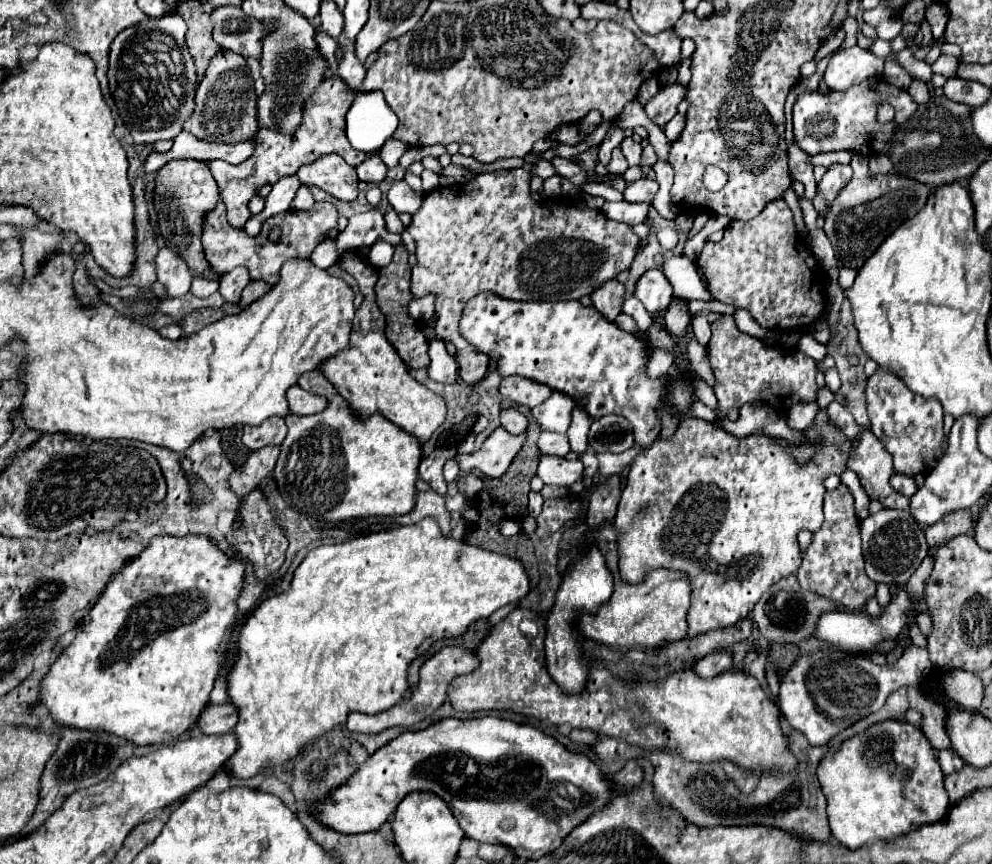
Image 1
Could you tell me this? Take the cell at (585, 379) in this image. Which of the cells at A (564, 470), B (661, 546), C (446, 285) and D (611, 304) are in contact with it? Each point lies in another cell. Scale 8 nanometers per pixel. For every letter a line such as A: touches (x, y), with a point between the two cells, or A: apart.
A: apart
B: touches (651, 443)
C: touches (505, 298)
D: touches (602, 314)

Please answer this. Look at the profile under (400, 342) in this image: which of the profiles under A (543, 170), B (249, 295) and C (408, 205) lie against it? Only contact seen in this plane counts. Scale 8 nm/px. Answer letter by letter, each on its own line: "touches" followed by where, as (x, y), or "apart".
A: apart
B: apart
C: apart

